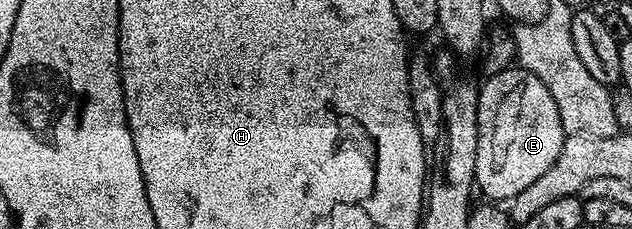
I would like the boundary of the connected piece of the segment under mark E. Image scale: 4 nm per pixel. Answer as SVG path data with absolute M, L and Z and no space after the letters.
M510 66L492 73L494 76L484 85L480 85L477 93L477 125L479 126L479 142L475 158L475 181L482 197L493 202L508 202L519 190L527 190L535 178L542 176L559 158L565 141L563 122L559 118L559 106L555 106L555 98L551 98L551 90L535 78L535 74L520 66Z

